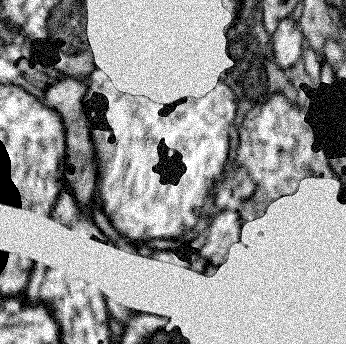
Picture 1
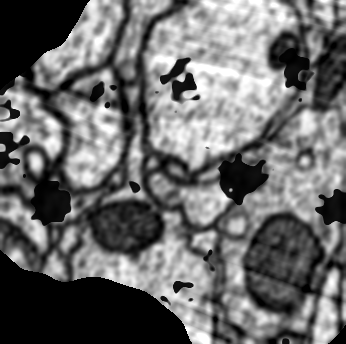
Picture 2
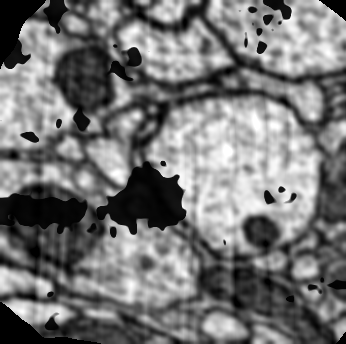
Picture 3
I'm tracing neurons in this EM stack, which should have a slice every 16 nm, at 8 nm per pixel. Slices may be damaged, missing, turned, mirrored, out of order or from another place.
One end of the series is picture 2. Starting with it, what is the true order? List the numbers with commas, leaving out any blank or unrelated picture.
2, 3, 1

